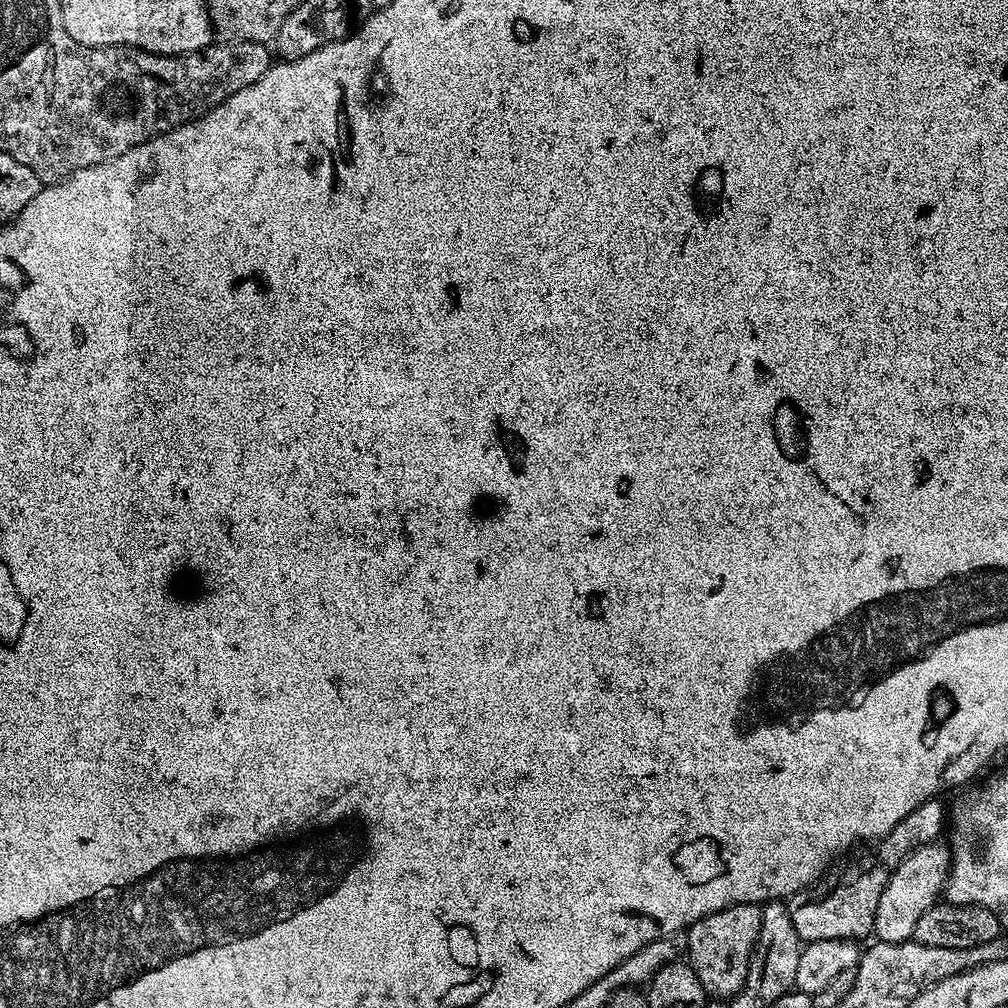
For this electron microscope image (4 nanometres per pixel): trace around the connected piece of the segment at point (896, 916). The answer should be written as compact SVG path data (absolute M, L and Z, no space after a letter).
M933 842L913 848L903 862L892 871L882 898L878 898L878 914L874 914L872 931L881 944L901 944L912 939L918 918L926 914L941 899L948 882L948 867L952 865L952 853L943 843Z

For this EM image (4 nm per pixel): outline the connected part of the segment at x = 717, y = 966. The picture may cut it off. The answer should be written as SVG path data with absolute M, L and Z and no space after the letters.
M735 904L718 910L687 929L687 963L692 965L698 982L702 982L705 992L716 998L731 998L746 982L752 952L760 937L762 908L758 904Z

